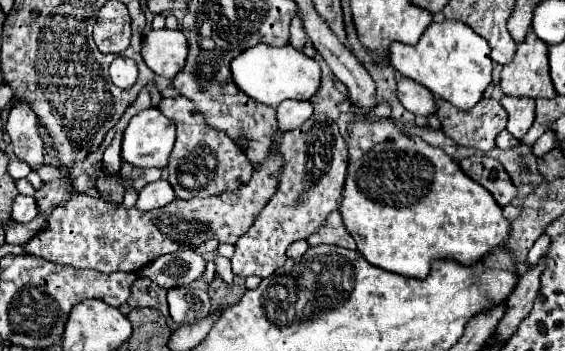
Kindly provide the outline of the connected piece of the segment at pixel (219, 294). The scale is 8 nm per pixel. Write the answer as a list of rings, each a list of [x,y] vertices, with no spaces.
[[[214,275],[210,287],[208,287],[208,295],[212,299],[212,311],[216,311],[218,307],[228,307],[232,303],[236,303],[242,295],[246,293],[246,287],[240,285],[228,285],[220,275]]]

